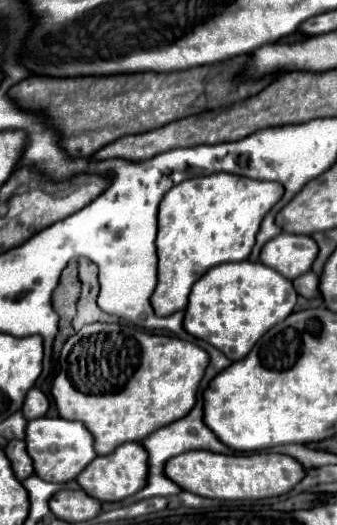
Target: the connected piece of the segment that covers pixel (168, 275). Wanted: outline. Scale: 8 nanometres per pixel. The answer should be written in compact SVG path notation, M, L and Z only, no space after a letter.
M231 173L195 177L175 185L159 205L159 283L151 295L155 313L167 317L183 311L193 283L209 269L221 263L245 261L255 245L255 235L263 217L281 197L281 183L257 181Z

